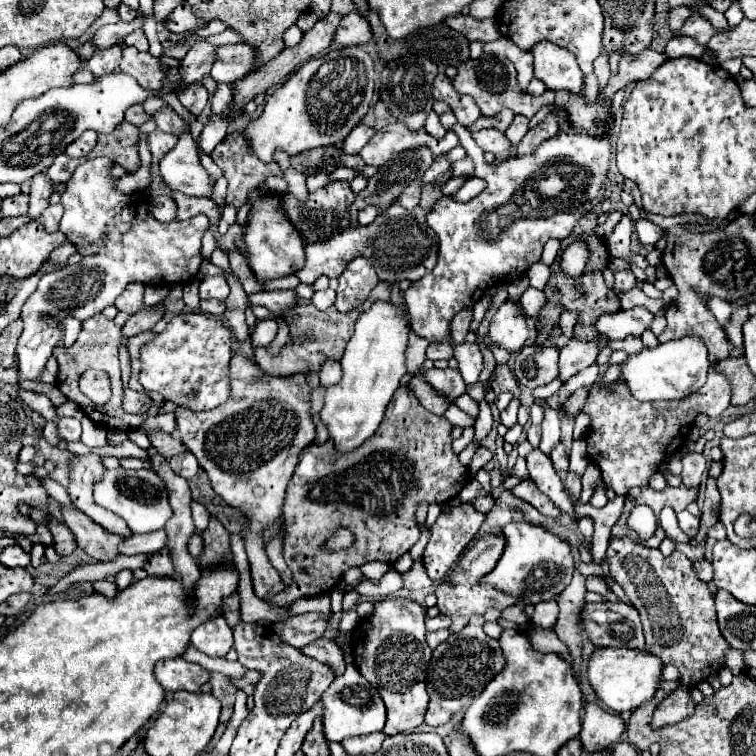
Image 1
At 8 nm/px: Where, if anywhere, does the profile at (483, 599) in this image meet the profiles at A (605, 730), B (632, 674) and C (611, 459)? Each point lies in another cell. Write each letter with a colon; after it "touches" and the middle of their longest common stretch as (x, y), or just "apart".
A: apart
B: apart
C: apart

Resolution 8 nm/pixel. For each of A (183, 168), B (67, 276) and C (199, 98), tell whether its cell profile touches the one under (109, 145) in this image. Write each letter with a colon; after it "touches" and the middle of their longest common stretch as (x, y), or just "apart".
A: apart
B: touches (102, 156)
C: apart

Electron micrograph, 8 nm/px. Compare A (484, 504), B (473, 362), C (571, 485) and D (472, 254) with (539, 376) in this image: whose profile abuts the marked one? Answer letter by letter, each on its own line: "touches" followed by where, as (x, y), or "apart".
A: apart
B: apart
C: apart
D: apart

